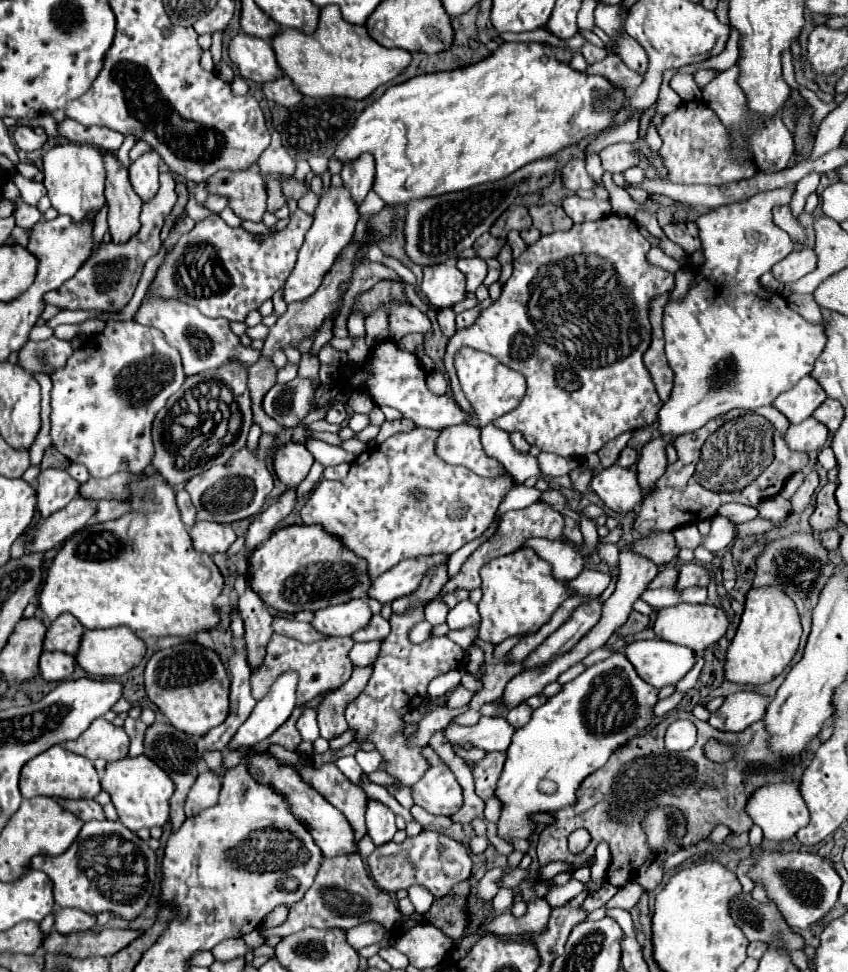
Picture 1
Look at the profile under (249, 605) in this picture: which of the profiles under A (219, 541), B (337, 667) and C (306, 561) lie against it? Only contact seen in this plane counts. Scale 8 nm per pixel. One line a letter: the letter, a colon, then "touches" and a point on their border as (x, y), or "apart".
A: apart
B: touches (264, 653)
C: touches (256, 591)

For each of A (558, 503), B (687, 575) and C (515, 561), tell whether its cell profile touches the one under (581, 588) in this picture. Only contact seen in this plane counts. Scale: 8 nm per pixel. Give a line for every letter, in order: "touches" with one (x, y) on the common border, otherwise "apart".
A: apart
B: apart
C: touches (567, 588)

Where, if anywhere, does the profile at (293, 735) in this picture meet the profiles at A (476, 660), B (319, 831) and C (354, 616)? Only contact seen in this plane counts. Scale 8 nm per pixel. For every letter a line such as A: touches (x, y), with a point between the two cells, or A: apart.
A: apart
B: touches (258, 752)
C: apart

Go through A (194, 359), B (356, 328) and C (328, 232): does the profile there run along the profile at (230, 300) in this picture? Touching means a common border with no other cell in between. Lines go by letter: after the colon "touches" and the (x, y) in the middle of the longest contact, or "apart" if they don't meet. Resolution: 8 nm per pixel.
A: touches (189, 304)
B: apart
C: touches (298, 252)

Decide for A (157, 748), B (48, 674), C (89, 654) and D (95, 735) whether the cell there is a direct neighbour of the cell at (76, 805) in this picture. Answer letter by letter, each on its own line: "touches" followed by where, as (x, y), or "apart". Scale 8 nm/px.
A: apart
B: apart
C: apart
D: apart

